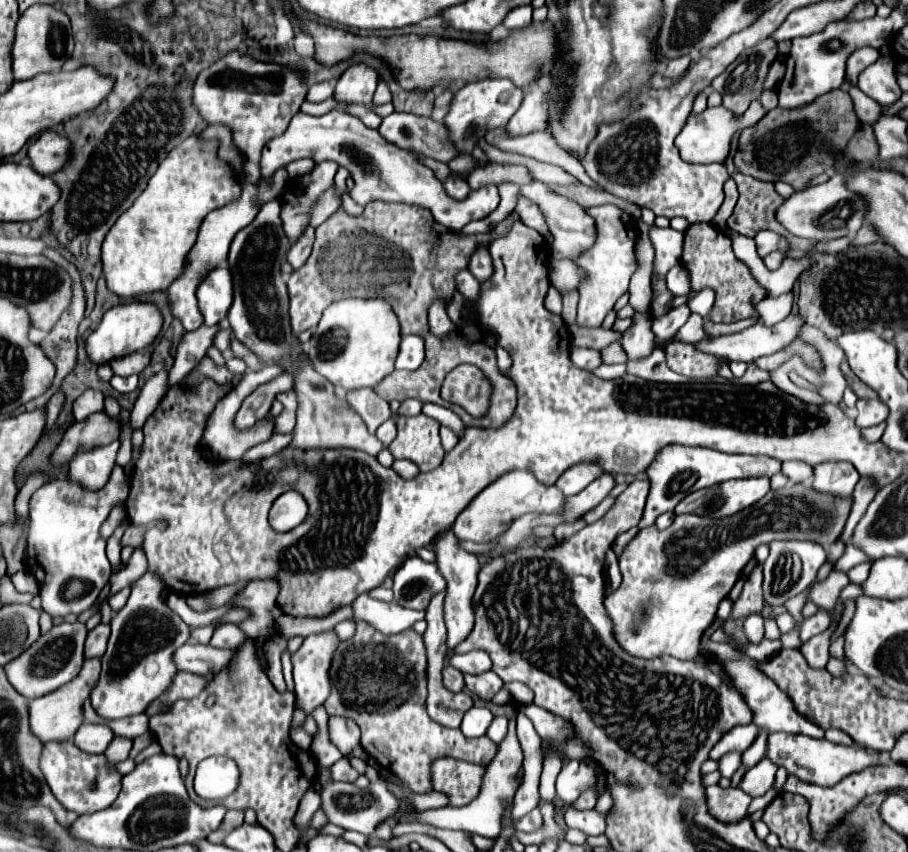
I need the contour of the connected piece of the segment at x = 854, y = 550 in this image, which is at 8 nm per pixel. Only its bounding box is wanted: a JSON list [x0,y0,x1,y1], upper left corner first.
[835,545,871,571]

